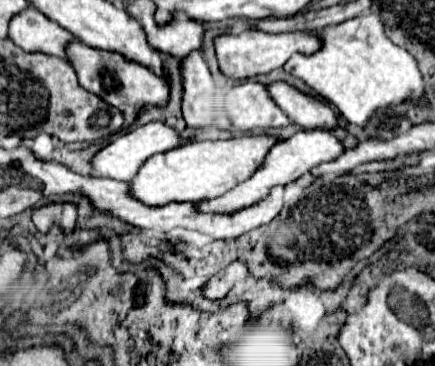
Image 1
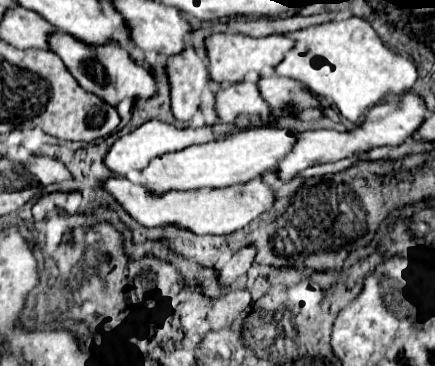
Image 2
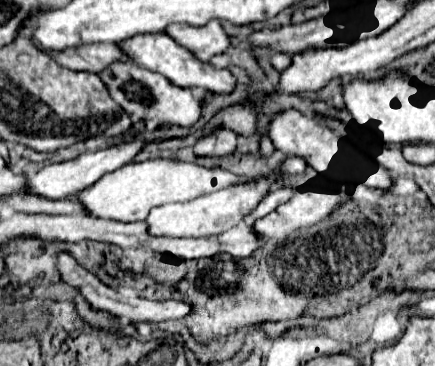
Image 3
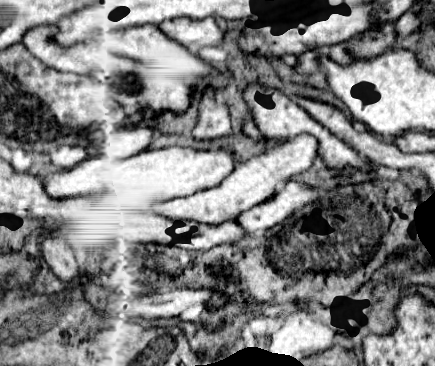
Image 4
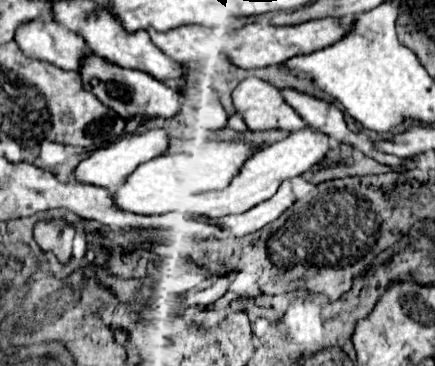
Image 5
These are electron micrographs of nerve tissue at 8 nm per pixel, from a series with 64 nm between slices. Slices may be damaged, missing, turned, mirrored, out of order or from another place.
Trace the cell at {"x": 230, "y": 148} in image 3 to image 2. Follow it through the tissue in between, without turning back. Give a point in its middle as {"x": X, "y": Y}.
{"x": 187, "y": 75}

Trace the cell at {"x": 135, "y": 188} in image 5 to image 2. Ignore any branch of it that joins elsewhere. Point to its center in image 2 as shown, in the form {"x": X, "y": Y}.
{"x": 238, "y": 159}

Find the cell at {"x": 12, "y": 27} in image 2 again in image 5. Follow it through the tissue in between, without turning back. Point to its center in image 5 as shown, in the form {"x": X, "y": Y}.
{"x": 43, "y": 40}

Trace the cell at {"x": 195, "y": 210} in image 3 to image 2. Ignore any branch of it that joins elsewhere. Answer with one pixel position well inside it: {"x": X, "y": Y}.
{"x": 389, "y": 124}

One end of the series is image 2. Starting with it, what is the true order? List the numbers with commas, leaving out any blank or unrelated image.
2, 1, 5, 4, 3

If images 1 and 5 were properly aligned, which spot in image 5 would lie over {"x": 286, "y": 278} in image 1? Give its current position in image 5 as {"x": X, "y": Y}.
{"x": 287, "y": 274}

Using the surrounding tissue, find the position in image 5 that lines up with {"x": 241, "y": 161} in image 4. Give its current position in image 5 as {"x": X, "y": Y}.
{"x": 242, "y": 163}

